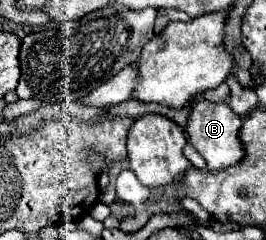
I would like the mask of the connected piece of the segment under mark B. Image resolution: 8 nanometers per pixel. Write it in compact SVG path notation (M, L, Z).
M199 99L197 103L193 103L191 117L187 123L187 135L193 143L193 147L207 161L207 169L223 171L223 169L229 169L229 167L243 161L245 149L243 149L243 143L239 139L241 125L243 125L243 119L239 115L235 115L231 111L231 107L225 103L211 103L207 99Z

